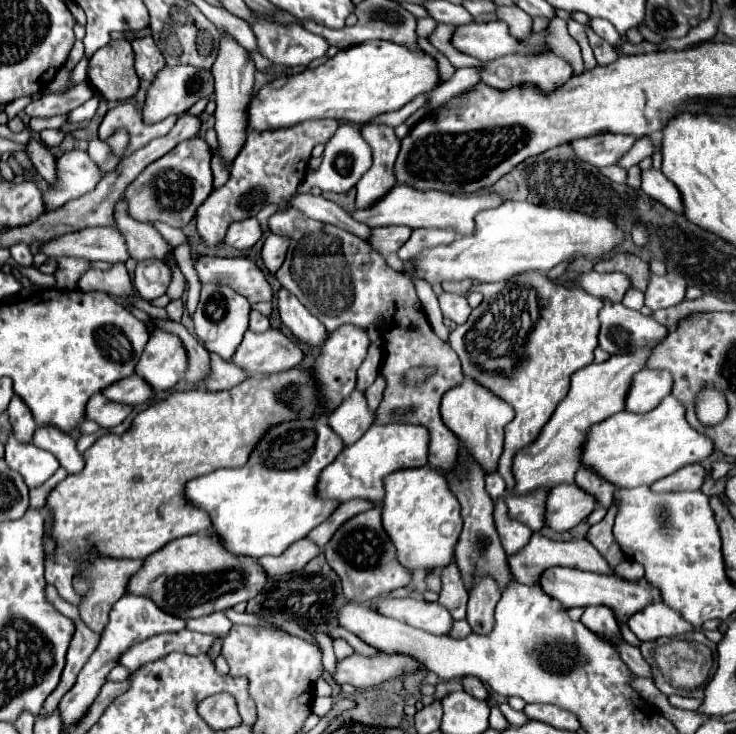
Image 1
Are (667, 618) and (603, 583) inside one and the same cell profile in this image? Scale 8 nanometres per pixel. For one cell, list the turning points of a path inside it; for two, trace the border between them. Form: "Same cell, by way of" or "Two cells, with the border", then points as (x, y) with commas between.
Two cells, with the border (627, 625), (628, 620), (632, 617), (632, 614), (635, 614), (636, 612), (643, 610), (646, 606), (652, 605), (653, 603), (663, 601)

